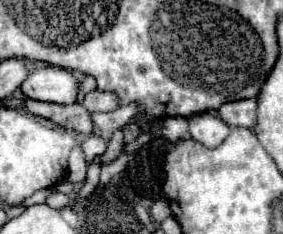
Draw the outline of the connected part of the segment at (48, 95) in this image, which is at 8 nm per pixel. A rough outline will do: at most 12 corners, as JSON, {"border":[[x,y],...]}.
{"border":[[61,67],[35,69],[21,91],[47,103],[75,103],[79,81]]}

